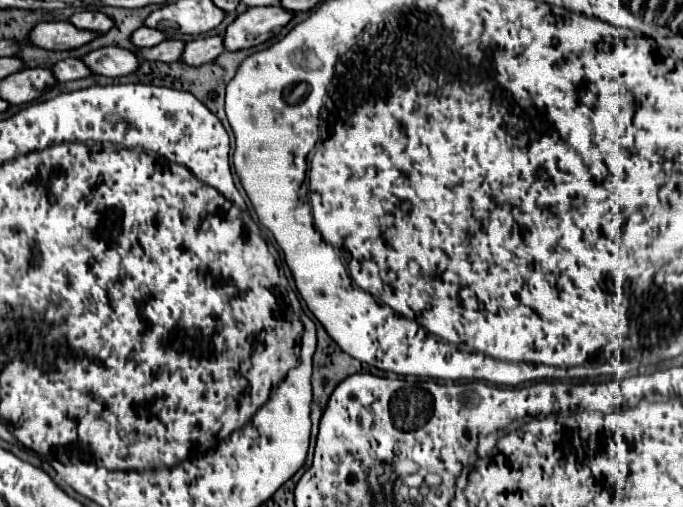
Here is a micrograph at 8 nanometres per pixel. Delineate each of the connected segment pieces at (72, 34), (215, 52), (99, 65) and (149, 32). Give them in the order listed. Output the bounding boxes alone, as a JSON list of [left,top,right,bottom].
[[30,21,100,51],[182,35,226,65],[84,47,140,77],[132,27,168,47]]

